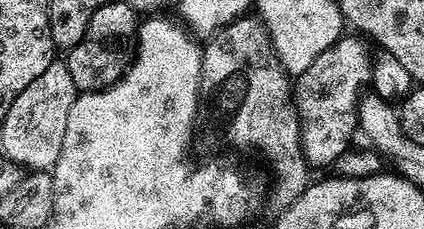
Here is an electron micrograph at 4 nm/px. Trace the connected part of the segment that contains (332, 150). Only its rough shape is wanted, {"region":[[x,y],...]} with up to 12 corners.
{"region":[[343,36],[294,81],[300,150],[335,166],[374,64]]}

